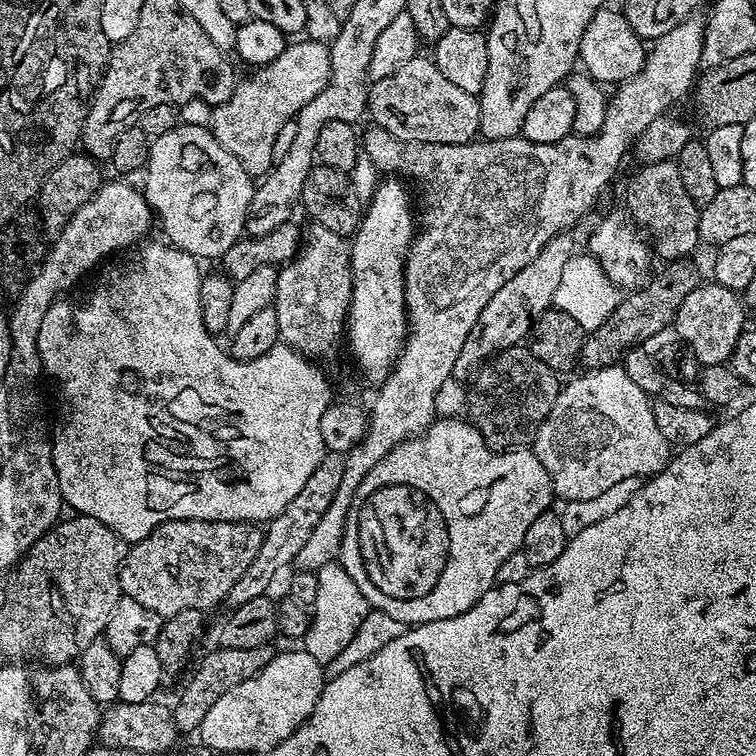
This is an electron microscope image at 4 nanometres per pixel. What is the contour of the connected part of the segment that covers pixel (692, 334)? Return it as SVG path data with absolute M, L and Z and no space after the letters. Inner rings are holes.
M701 282L696 289L690 290L690 294L686 294L682 306L678 306L674 332L688 344L702 366L723 364L731 361L734 346L746 331L744 311L746 305L733 289L715 282Z

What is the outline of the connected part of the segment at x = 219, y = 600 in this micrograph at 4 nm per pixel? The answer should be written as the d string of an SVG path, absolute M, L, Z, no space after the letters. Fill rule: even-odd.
M171 520L162 526L158 526L150 534L146 534L146 538L135 541L125 551L124 560L120 563L120 591L125 596L134 598L134 602L138 602L142 606L146 606L146 610L154 610L154 614L158 614L162 618L167 618L178 614L178 610L198 610L204 612L217 604L223 605L226 594L230 594L230 586L234 586L234 582L238 582L238 578L242 578L242 574L246 571L246 566L250 566L250 562L254 562L254 554L258 554L258 550L262 546L263 531L257 525L243 524L242 522L218 522L217 520Z

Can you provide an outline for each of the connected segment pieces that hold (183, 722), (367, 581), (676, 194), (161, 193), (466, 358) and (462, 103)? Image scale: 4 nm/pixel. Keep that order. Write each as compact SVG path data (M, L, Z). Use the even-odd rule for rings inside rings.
M272 644L254 646L254 650L230 650L219 646L213 648L213 652L208 652L201 658L196 673L181 690L176 704L174 703L172 717L176 723L177 733L195 733L200 727L202 718L206 718L210 706L214 706L214 702L218 702L218 698L222 698L226 690L234 690L234 686L238 686L238 682L246 682L246 678L254 678L254 674L258 674L262 666L266 666L278 655L277 649Z
M437 418L425 432L412 437L411 440L402 441L397 448L390 450L390 454L386 454L386 458L378 462L378 466L374 466L374 470L370 470L360 483L344 523L344 537L340 543L338 563L346 570L346 574L350 574L350 578L354 578L358 590L362 590L362 594L375 611L390 614L390 618L398 618L398 622L406 626L425 624L442 618L454 618L470 610L470 606L474 606L474 602L478 602L478 598L482 598L482 594L486 594L496 584L498 566L502 566L502 562L506 562L510 554L523 549L526 530L530 530L530 522L534 522L538 514L549 511L553 507L552 500L554 501L552 479L546 472L546 466L538 462L535 451L497 451L483 440L483 434L467 419Z
M675 159L641 163L638 168L628 188L627 211L631 219L646 233L651 251L655 255L657 252L661 261L691 257L692 251L702 244L698 230L700 208L690 194L686 194L686 186L682 186L682 174L678 174Z
M181 122L174 130L155 137L143 176L142 191L158 217L159 227L161 224L169 236L165 237L189 257L223 258L226 250L245 235L244 223L254 191L253 177L207 127Z
M566 231L555 236L542 248L534 262L522 266L522 270L518 270L518 274L514 274L514 278L510 278L510 282L506 282L506 286L502 286L502 290L498 290L498 294L494 294L490 302L486 302L486 310L482 310L474 330L466 334L462 354L458 354L458 362L454 362L452 374L455 379L461 382L471 381L477 369L489 358L529 339L532 323L553 307L552 299L558 290L558 281L562 278L562 269L566 267L566 262L577 255L578 248L572 241L572 235L571 231Z
M417 54L413 60L407 60L402 66L398 66L398 70L394 70L394 74L390 74L386 78L375 81L370 88L370 116L373 116L375 123L379 127L384 128L390 134L394 134L400 140L413 140L415 144L470 144L477 139L480 130L480 102L473 93L454 86L454 82L446 79L446 74L442 74L442 70L438 70L435 59L424 57L424 54Z

